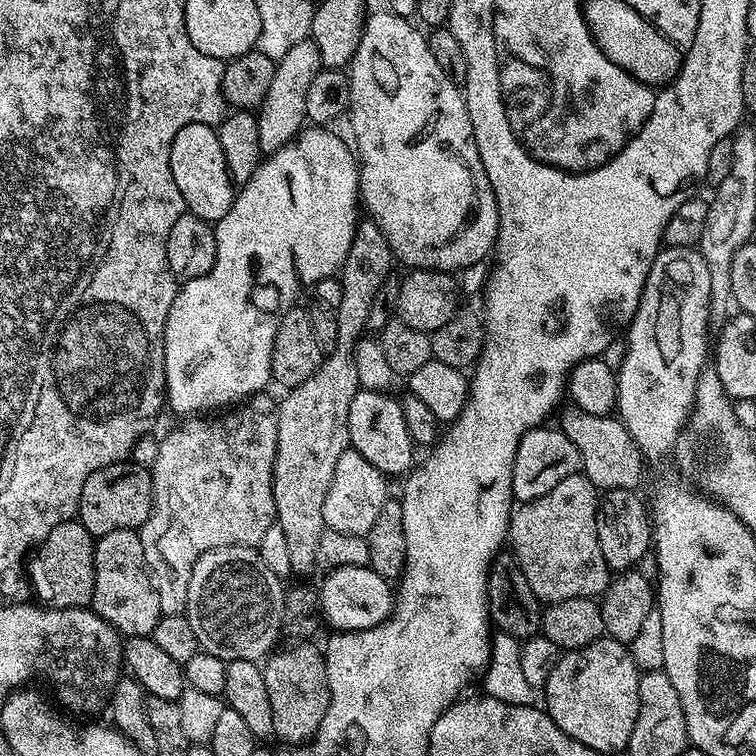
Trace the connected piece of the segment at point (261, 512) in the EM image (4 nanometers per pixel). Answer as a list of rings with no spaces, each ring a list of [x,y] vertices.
[[[257,394],[248,397],[243,404],[237,404],[223,414],[216,414],[211,418],[192,418],[187,422],[180,422],[180,425],[168,437],[163,437],[160,440],[158,458],[153,460],[150,465],[152,473],[152,512],[138,531],[142,538],[144,561],[149,572],[152,573],[152,585],[156,588],[158,606],[163,615],[179,616],[185,611],[186,594],[190,586],[190,574],[194,570],[194,562],[198,562],[198,558],[202,558],[202,554],[206,554],[215,548],[225,548],[235,544],[259,545],[262,534],[266,534],[268,527],[275,521],[276,507],[274,506],[274,490],[272,489],[272,471],[274,470],[274,458],[276,457],[276,447],[278,446],[277,411],[278,404],[275,399],[272,401],[268,394]]]

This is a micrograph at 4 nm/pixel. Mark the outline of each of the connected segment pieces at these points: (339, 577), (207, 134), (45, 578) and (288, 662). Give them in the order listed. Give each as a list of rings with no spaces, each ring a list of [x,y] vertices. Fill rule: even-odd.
[[[371,566],[333,568],[324,585],[319,585],[320,611],[323,619],[336,632],[361,632],[387,620],[394,607],[394,588],[387,579],[375,573]]]
[[[191,124],[182,126],[182,130],[178,130],[178,134],[170,146],[170,170],[174,174],[174,182],[178,182],[178,190],[182,194],[187,211],[203,220],[219,222],[230,210],[234,199],[234,185],[226,166],[226,154],[222,154],[219,131],[213,125]]]
[[[73,518],[54,526],[50,534],[35,549],[30,560],[30,588],[41,605],[50,608],[86,608],[92,603],[94,594],[94,550],[96,540],[82,526],[79,519]]]
[[[288,642],[286,646],[277,647],[263,661],[262,667],[266,678],[266,694],[270,697],[270,710],[274,714],[275,739],[285,740],[284,744],[304,744],[315,740],[322,726],[322,718],[326,718],[326,710],[330,706],[330,686],[326,678],[326,662],[323,651],[315,648],[312,642]]]

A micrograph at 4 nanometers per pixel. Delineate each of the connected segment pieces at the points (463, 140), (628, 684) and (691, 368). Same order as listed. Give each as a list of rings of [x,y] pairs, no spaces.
[[[376,10],[367,17],[361,42],[350,63],[350,117],[352,116],[352,136],[356,139],[354,152],[358,157],[360,173],[360,195],[362,208],[367,215],[386,234],[386,242],[390,242],[390,250],[397,261],[409,264],[409,269],[425,268],[435,272],[459,273],[461,269],[470,267],[472,263],[487,261],[496,247],[496,235],[500,229],[500,211],[496,205],[496,195],[490,186],[490,178],[482,166],[482,158],[478,154],[478,146],[474,138],[474,130],[470,122],[468,107],[464,101],[464,93],[446,73],[438,66],[434,54],[430,54],[428,37],[412,20],[402,18],[387,10]]]
[[[601,638],[581,648],[565,651],[542,689],[545,700],[543,703],[546,705],[548,717],[563,732],[570,734],[570,738],[582,742],[582,746],[586,746],[598,754],[604,754],[604,752],[623,753],[627,749],[630,734],[634,730],[634,722],[638,718],[638,706],[640,705],[638,682],[641,675],[629,645],[617,640]]]
[[[695,247],[669,248],[657,252],[638,302],[638,310],[626,329],[624,357],[616,374],[618,419],[634,438],[645,461],[660,460],[675,449],[688,414],[696,401],[698,378],[710,360],[710,270]]]

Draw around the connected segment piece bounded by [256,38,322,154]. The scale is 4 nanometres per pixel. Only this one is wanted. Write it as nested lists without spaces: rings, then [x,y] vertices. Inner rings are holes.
[[[309,38],[298,42],[282,58],[276,61],[274,79],[270,82],[270,90],[266,90],[266,98],[261,102],[256,121],[258,122],[258,142],[264,154],[277,152],[286,146],[300,133],[306,124],[306,90],[310,90],[310,82],[322,70],[318,46]]]

